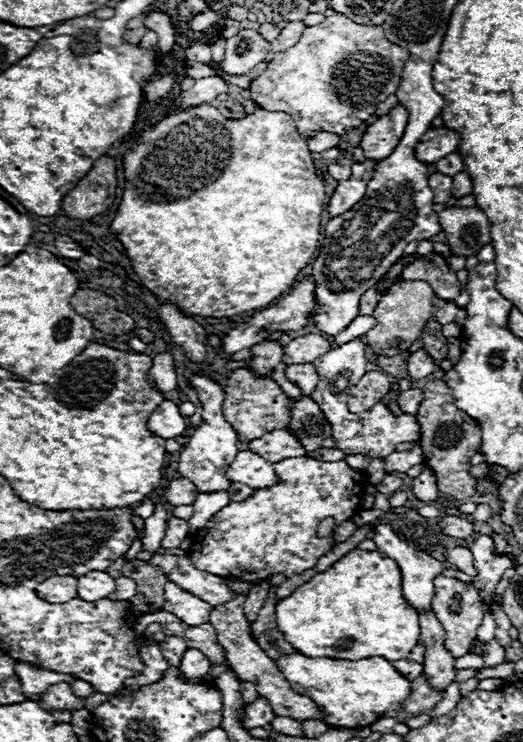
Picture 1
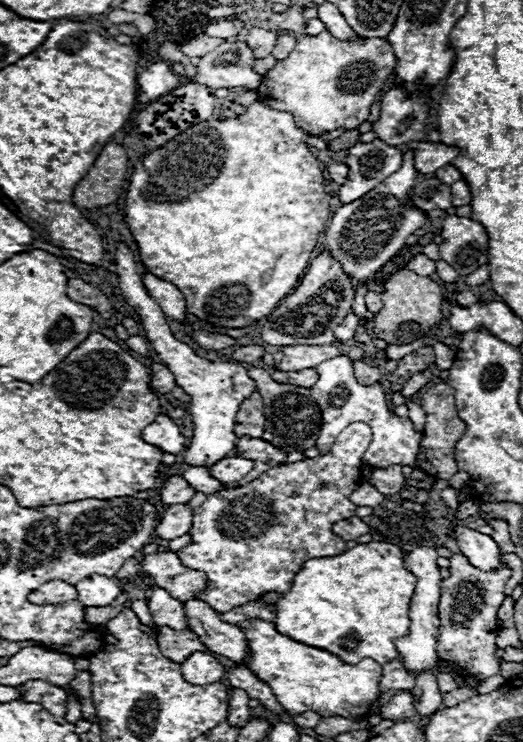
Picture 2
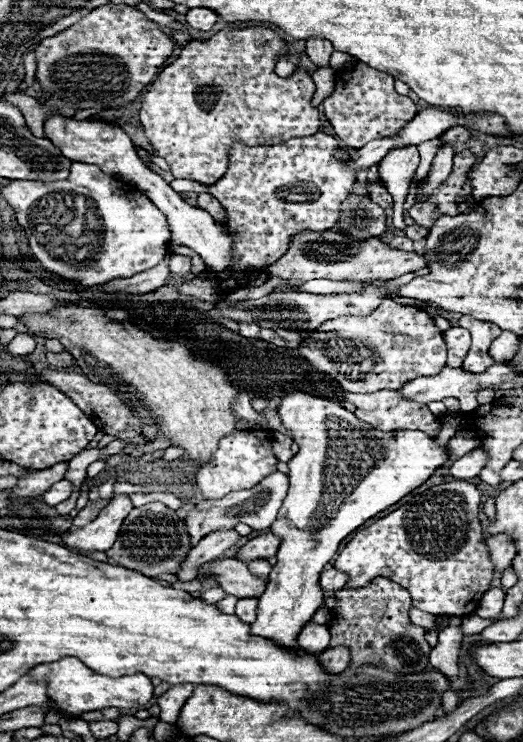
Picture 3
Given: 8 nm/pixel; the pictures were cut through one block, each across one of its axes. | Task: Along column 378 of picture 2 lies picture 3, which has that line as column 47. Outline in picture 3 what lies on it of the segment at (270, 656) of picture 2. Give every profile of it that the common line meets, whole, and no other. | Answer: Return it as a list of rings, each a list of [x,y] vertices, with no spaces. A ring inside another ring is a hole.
[[[62,658],[52,664],[40,664],[28,672],[34,680],[48,682],[48,698],[58,704],[58,710],[66,712],[66,718],[78,718],[82,712],[102,708],[144,708],[154,696],[154,684],[144,674],[110,678],[96,674],[84,666],[78,658]]]

